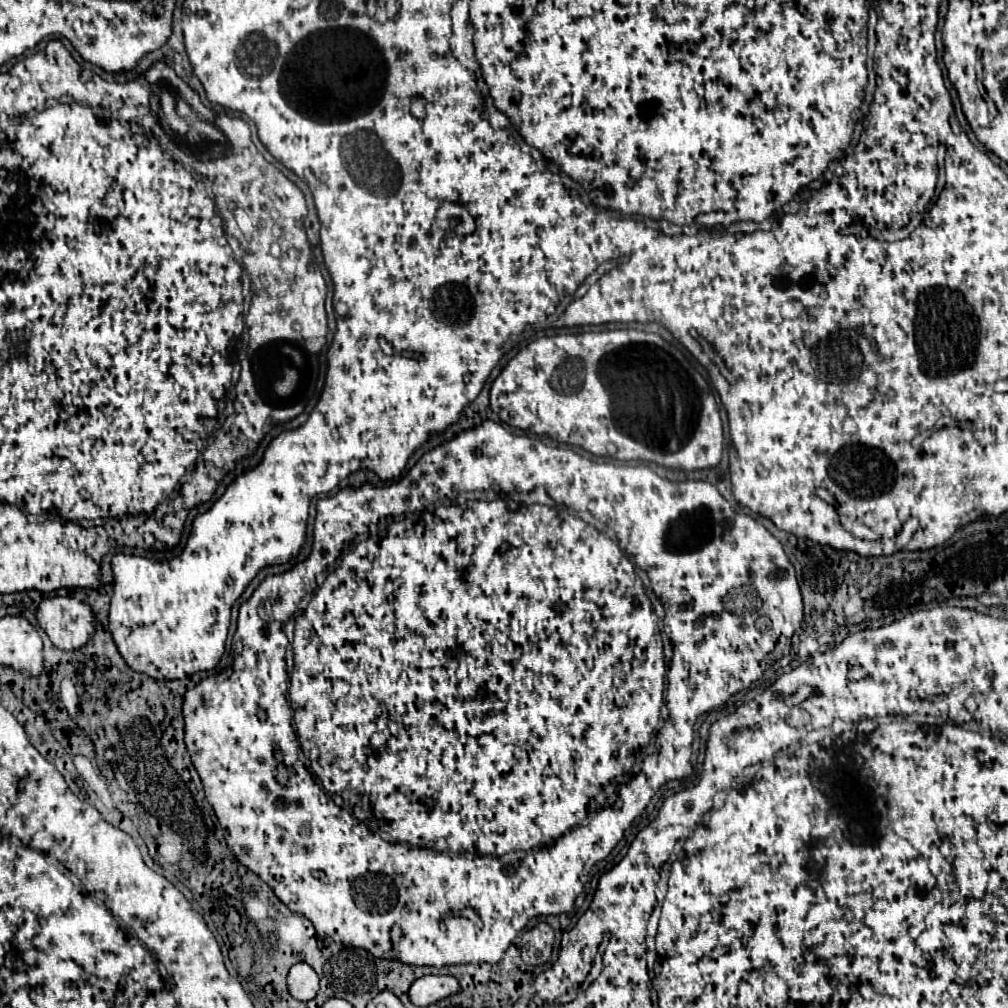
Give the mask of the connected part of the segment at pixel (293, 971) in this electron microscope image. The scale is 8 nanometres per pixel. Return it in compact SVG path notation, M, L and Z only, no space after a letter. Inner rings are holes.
M298 962L290 968L288 990L294 998L308 1002L318 994L318 988L320 988L320 976L314 972L312 966L308 966L306 962Z

